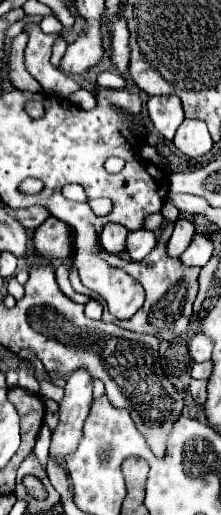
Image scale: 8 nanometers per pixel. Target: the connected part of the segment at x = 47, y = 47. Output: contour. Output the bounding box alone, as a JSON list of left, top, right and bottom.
[24,24,80,99]

